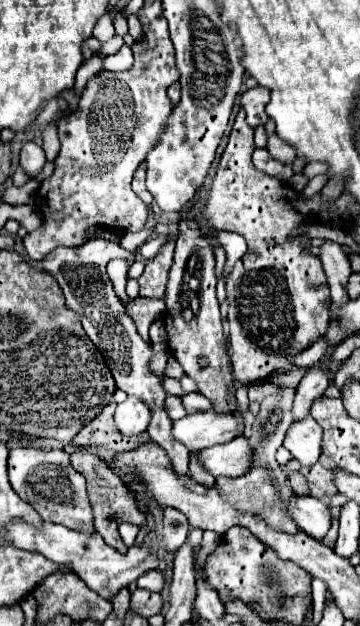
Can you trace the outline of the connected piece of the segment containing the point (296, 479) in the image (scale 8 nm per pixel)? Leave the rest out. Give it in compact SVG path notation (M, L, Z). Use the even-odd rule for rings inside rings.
M292 472L288 478L290 478L292 490L294 490L296 494L300 494L300 496L306 496L306 494L308 494L308 486L306 486L306 480L304 480L304 476L302 476L300 472Z

